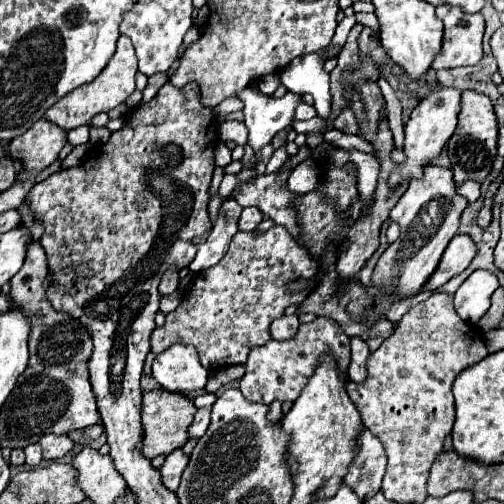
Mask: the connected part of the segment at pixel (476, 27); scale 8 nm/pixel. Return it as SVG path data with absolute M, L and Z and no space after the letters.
M440 5L436 15L444 21L442 49L432 61L432 69L452 69L462 65L474 65L482 59L482 35L484 17L480 13L470 15L460 7Z

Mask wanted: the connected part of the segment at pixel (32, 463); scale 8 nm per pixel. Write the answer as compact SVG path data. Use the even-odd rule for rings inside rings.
M38 443L28 445L24 451L26 451L26 465L28 467L36 467L36 465L42 463L42 449L40 449Z

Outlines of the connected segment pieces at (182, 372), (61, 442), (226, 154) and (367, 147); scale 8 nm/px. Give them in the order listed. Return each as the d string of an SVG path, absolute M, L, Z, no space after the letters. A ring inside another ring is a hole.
M180 343L156 355L152 375L166 391L180 391L184 395L202 391L208 381L208 371L200 365L196 347Z
M44 435L40 439L40 445L44 449L44 459L56 461L56 459L62 459L74 447L74 441L66 435Z
M220 141L214 148L215 166L224 168L231 161L231 150L225 142Z
M337 129L325 131L324 141L335 145L338 148L351 150L357 149L365 153L374 153L374 148L359 135L345 134Z

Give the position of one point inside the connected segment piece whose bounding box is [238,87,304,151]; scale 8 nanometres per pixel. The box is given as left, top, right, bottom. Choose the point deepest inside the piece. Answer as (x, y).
(265, 116)

